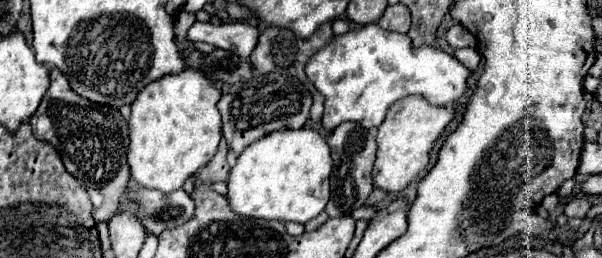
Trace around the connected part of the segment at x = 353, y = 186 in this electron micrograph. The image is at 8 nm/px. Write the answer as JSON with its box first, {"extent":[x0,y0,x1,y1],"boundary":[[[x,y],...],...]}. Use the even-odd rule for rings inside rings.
{"extent":[326,122,376,218],"boundary":[[[342,122],[334,128],[328,144],[332,150],[334,168],[330,176],[330,200],[326,204],[326,212],[330,218],[350,216],[356,208],[364,206],[366,198],[372,192],[372,164],[376,156],[376,140],[374,134],[366,128],[360,128],[360,124]]]}

